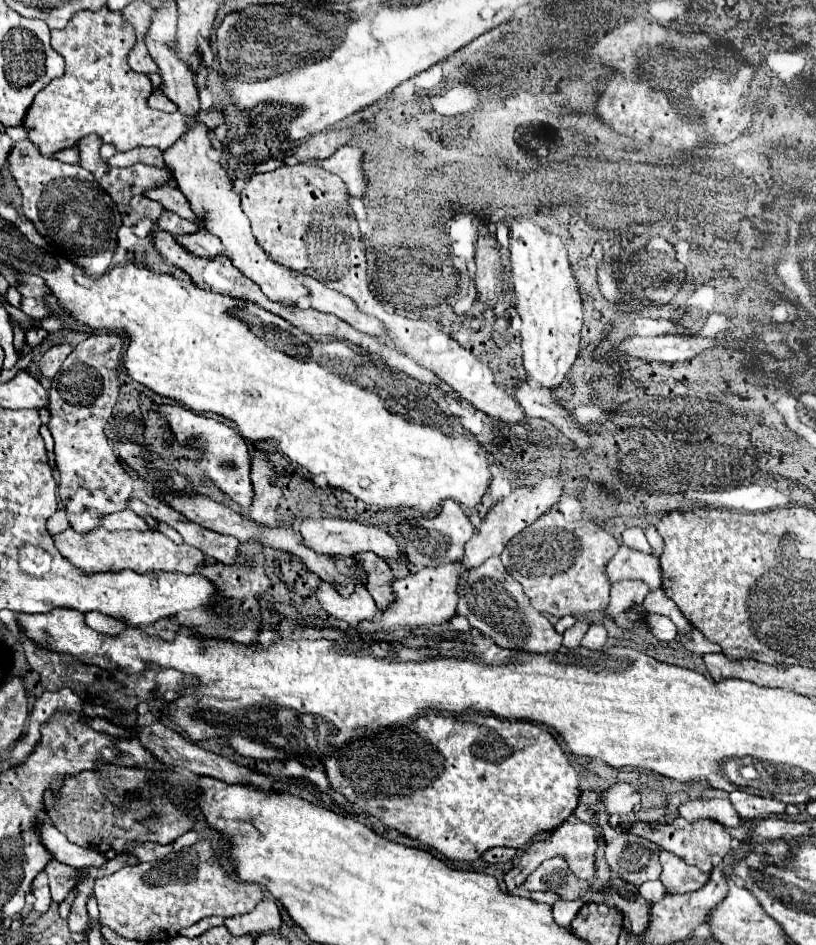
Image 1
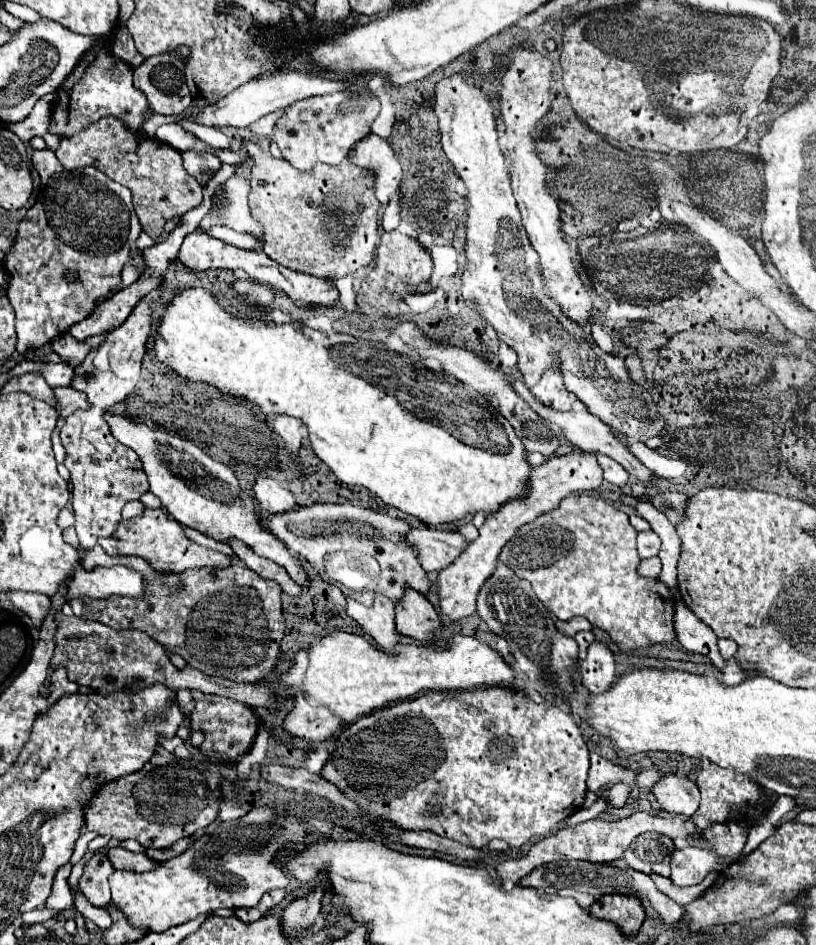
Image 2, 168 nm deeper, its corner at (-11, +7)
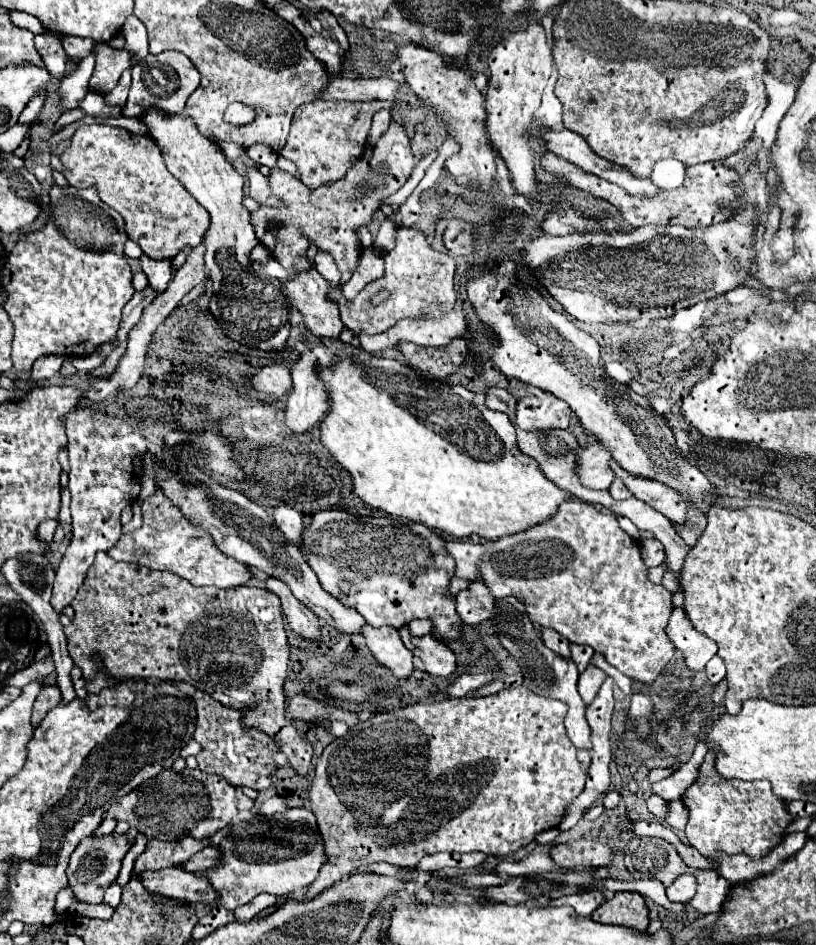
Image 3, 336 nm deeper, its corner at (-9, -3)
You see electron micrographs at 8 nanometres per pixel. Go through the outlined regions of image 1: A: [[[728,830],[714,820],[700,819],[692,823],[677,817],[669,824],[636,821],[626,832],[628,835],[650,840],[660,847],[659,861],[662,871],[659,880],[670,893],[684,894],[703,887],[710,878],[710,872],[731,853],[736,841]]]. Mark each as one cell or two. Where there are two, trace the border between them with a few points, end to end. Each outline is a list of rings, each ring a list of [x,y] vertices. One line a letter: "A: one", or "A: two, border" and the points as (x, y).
A: two, border (661, 850), (668, 850), (678, 855), (686, 863), (709, 873)

